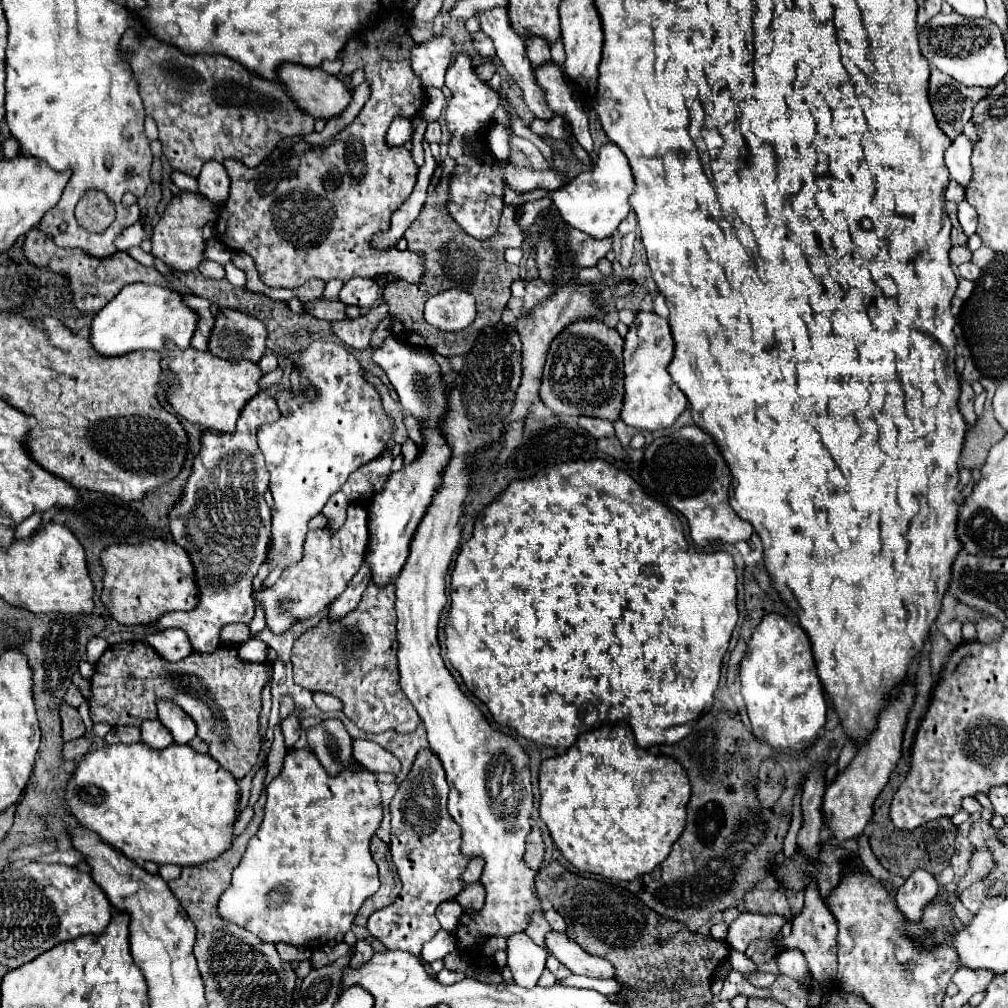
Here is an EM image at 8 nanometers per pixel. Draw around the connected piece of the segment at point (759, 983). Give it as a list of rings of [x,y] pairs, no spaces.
[[[757,972],[757,974],[749,976],[749,982],[751,982],[755,988],[767,988],[767,986],[773,984],[773,980],[775,980],[775,976],[773,976],[773,974],[767,974],[767,972]]]

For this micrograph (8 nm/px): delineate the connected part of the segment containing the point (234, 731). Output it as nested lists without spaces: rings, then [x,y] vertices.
[[[139,640],[113,644],[95,664],[95,674],[91,678],[91,698],[89,714],[93,724],[109,726],[141,726],[143,720],[153,720],[157,716],[157,702],[171,700],[181,706],[197,724],[197,736],[209,746],[209,756],[215,758],[225,770],[235,778],[243,778],[257,762],[261,750],[259,716],[261,716],[261,688],[267,682],[267,670],[259,662],[241,662],[235,648],[221,646],[211,654],[191,654],[181,662],[167,662],[155,654],[149,646]]]

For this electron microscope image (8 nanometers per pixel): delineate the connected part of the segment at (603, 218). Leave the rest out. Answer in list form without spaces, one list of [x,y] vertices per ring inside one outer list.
[[[605,144],[599,150],[595,166],[591,170],[581,172],[571,182],[567,182],[563,188],[551,192],[551,200],[559,208],[561,218],[571,226],[579,228],[593,238],[607,238],[617,230],[619,222],[629,214],[629,196],[635,190],[635,178],[629,168],[629,162],[619,146]]]

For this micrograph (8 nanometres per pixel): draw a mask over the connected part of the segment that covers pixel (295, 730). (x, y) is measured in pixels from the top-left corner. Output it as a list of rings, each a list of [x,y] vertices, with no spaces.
[[[291,714],[291,716],[287,716],[287,718],[283,720],[281,730],[283,730],[283,736],[285,736],[285,746],[287,746],[287,748],[291,748],[291,746],[297,742],[299,734],[301,734],[299,720],[301,720],[299,714]]]

